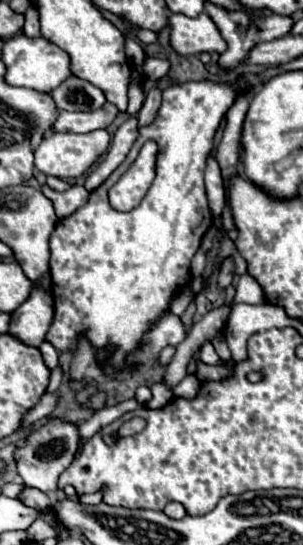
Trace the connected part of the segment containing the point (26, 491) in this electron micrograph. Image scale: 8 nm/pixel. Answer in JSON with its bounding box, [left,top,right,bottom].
[19,486,51,510]

